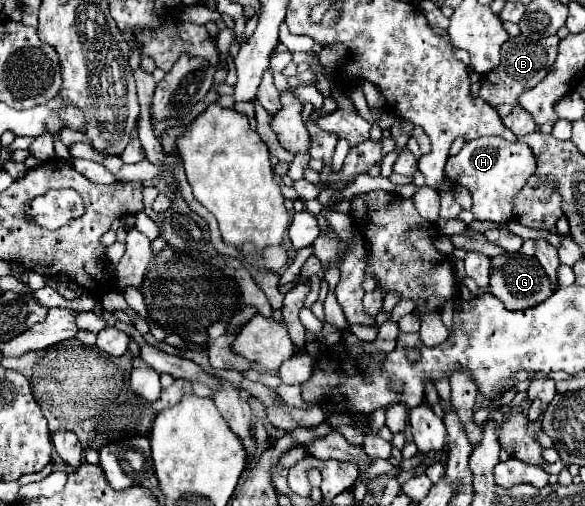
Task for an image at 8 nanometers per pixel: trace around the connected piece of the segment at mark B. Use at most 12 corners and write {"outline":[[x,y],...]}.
{"outline":[[557,35],[501,45],[479,97],[501,117],[551,71]]}

